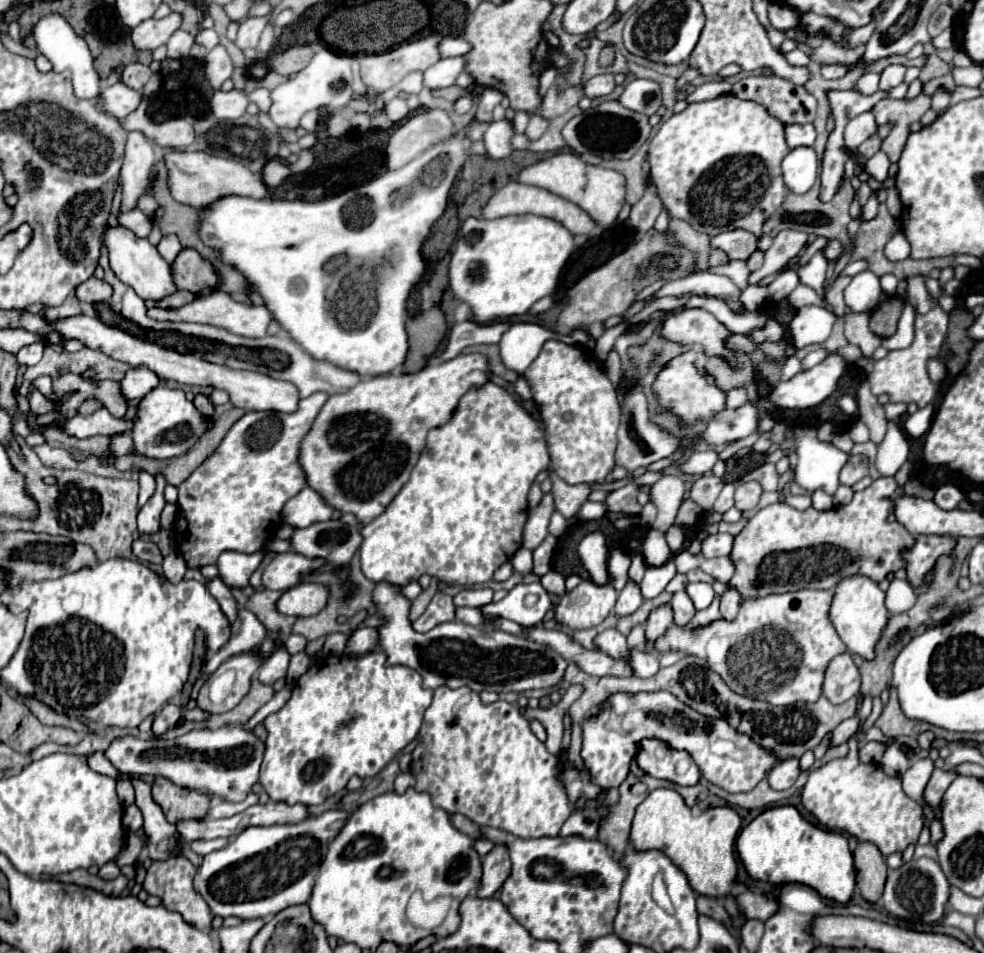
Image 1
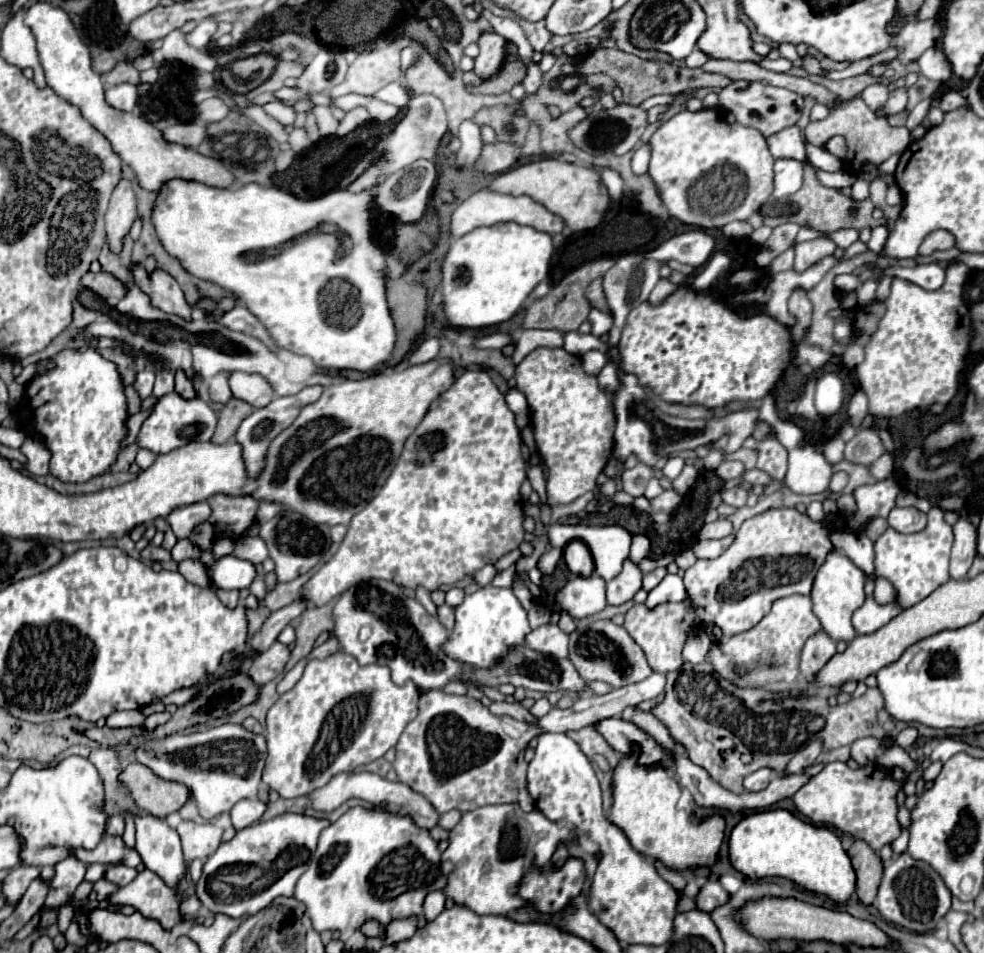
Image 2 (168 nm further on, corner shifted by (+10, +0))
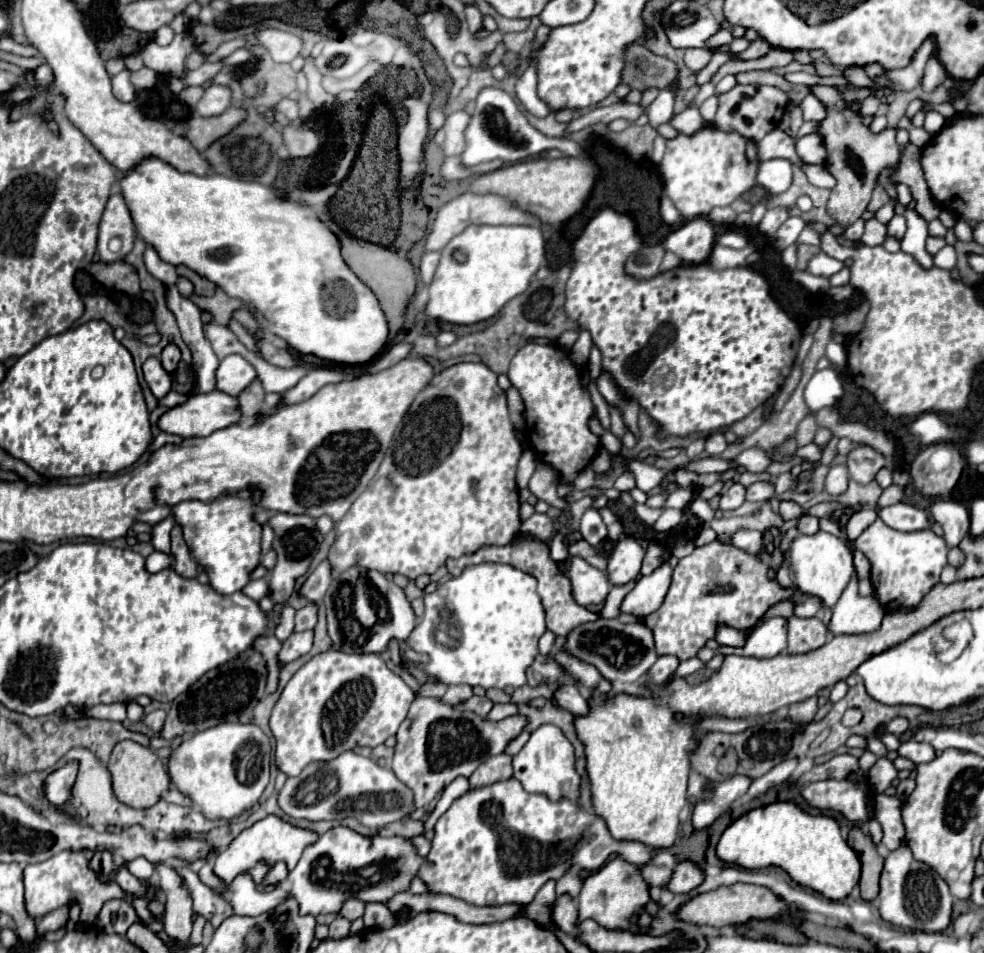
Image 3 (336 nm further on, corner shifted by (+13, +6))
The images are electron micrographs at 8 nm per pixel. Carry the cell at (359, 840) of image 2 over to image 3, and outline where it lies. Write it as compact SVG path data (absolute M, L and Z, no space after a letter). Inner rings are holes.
M336 826L304 850L300 862L288 874L288 884L292 896L300 904L300 914L318 916L340 912L340 904L348 898L358 898L362 902L384 902L388 896L408 890L420 864L424 864L424 858L416 854L416 848L408 838L364 838L350 828Z

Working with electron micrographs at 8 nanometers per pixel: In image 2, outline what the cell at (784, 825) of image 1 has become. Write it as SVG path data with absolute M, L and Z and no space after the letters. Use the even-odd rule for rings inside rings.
M783 808L745 816L729 834L729 858L731 864L751 880L783 876L839 904L855 892L855 872L839 836L831 828L803 822Z

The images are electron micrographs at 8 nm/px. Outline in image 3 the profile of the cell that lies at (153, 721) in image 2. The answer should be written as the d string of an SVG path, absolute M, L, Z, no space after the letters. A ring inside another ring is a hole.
M154 710L150 712L148 716L144 716L144 724L154 730L154 732L160 732L162 726L164 726L164 720L166 720L166 712L164 710Z

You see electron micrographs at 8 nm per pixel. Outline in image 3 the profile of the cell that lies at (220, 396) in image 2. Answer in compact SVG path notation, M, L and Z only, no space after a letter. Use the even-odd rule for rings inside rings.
M230 354L220 362L216 370L216 388L228 392L230 396L238 396L250 382L256 378L256 370L248 364L240 354Z

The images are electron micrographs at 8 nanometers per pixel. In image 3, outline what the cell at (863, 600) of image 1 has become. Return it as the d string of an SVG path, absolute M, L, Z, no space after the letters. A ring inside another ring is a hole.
M818 530L812 536L800 534L792 540L792 544L790 544L790 570L792 570L792 578L794 578L800 592L818 596L818 598L822 598L822 602L826 606L832 608L836 604L836 600L840 598L842 590L846 588L846 584L850 582L850 576L854 572L854 564L852 564L852 554L842 540L838 540L834 534Z

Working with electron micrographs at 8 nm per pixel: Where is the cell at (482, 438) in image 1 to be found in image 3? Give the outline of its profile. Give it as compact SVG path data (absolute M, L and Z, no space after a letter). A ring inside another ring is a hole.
M462 362L442 370L416 396L398 424L376 476L338 522L336 542L328 554L334 574L350 566L364 566L382 574L404 574L414 580L420 574L436 572L446 558L460 558L482 546L510 544L520 530L520 502L514 480L520 454L522 444L514 434L498 376L482 362Z

